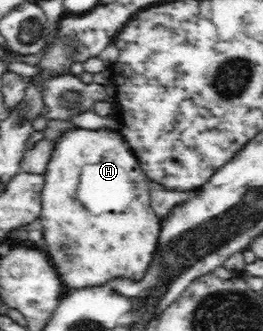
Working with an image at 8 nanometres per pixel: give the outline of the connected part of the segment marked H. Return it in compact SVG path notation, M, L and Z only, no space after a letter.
M74 127L60 135L56 141L56 147L52 151L52 158L44 171L44 187L42 187L41 193L41 213L39 218L42 222L43 239L46 239L46 245L48 245L48 253L50 253L50 259L56 269L58 269L58 275L60 279L68 285L68 287L74 287L74 289L82 289L82 287L92 287L92 285L102 285L102 283L108 283L112 279L118 279L118 277L124 277L127 281L140 282L145 277L144 273L148 271L150 263L152 263L154 253L158 247L158 235L161 234L161 220L155 214L153 207L151 206L149 179L142 171L138 159L134 153L130 150L126 144L125 138L118 132L108 128L102 128L99 130L88 130L80 127Z

